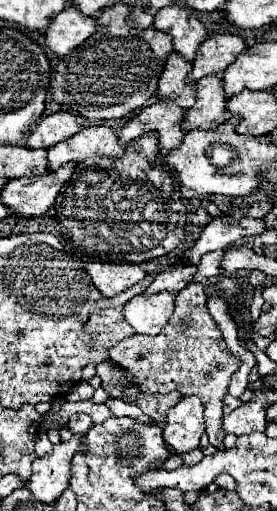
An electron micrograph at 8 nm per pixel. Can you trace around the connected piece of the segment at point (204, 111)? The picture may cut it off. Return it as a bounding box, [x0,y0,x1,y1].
[183,76,231,132]

